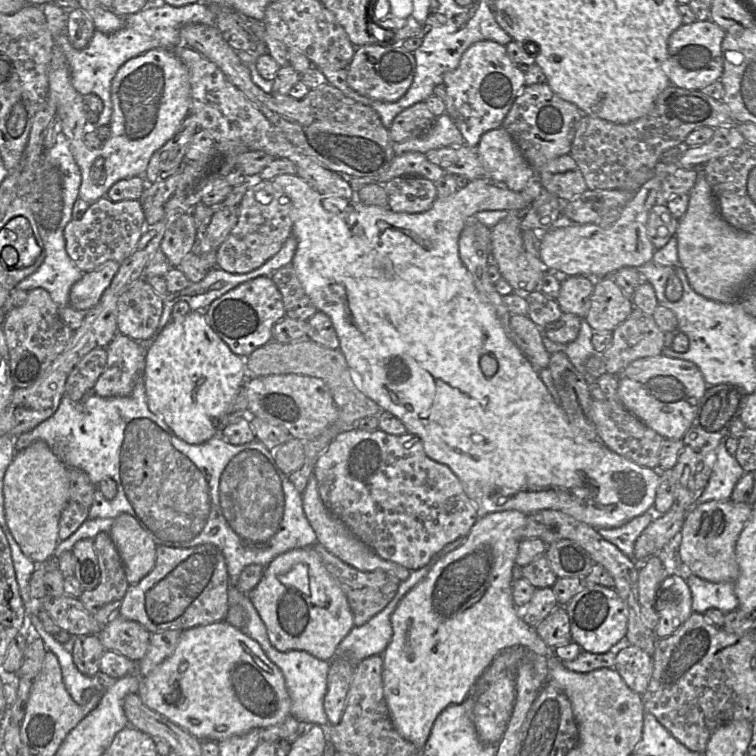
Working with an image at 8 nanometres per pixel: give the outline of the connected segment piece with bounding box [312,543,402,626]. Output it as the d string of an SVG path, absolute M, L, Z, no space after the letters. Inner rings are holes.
M321 544L312 546L322 563L344 591L353 613L354 626L362 626L381 612L396 595L401 580L383 570L361 571L343 562Z

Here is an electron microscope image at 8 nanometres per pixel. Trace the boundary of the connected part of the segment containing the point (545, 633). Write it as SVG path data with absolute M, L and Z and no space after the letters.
M558 605L536 627L536 631L543 642L554 649L571 641L570 620L565 606Z

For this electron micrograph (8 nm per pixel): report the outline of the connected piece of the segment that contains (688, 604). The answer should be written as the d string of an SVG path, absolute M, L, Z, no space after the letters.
M669 571L657 590L655 609L659 617L657 639L671 636L685 623L692 613L692 597L682 577Z

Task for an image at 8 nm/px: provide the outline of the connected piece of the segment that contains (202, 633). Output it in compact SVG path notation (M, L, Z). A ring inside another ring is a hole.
M225 621L183 630L173 653L162 663L157 665L148 675L141 677L140 680L138 695L142 702L153 711L158 712L171 722L189 732L198 740L213 740L215 742L220 742L232 736L245 734L254 728L267 728L268 726L276 725L283 722L291 715L291 699L286 689L282 671L267 657L256 640Z

